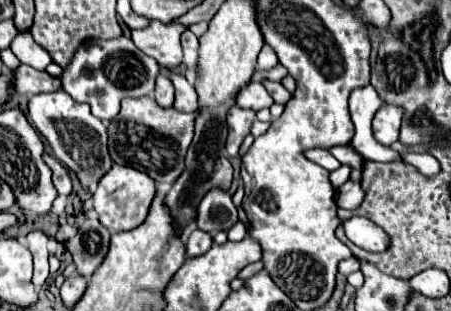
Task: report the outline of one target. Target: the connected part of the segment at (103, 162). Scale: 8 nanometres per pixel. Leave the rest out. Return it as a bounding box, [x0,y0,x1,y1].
[28,91,112,191]

